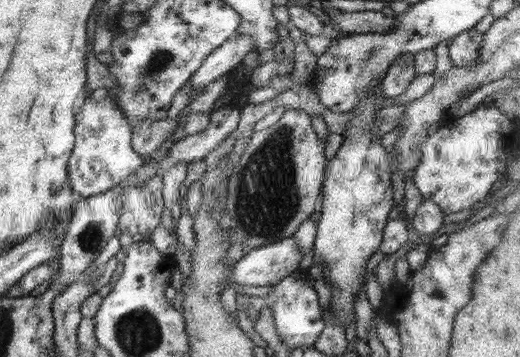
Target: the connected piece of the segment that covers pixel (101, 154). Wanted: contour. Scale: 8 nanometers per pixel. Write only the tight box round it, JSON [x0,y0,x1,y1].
[68,87,167,198]

